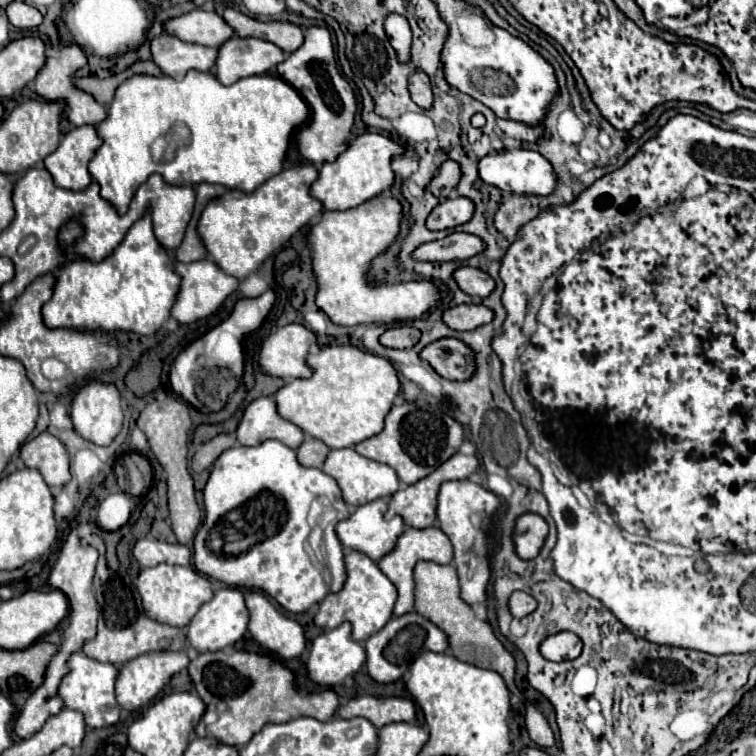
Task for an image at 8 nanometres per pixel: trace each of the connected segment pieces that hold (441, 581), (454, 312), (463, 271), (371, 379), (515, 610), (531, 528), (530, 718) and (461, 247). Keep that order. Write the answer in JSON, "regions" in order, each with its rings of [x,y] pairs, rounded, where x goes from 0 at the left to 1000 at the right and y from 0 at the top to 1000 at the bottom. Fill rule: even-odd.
{"regions":[[[[556,742],[548,750],[548,769],[550,769],[550,800],[548,806],[577,824],[595,848],[595,861],[603,872],[630,880],[635,885],[651,885],[664,893],[669,909],[688,922],[685,909],[680,906],[680,869],[667,858],[667,853],[653,840],[653,832],[646,821],[635,821],[624,803],[611,795],[608,790],[608,771],[603,753],[598,747],[579,747],[571,742]],[[556,787],[556,790],[553,790]],[[556,795],[556,800],[553,800]]],[[[638,401],[603,403],[587,414],[587,427],[603,438],[624,438],[630,433],[646,430],[653,422],[653,411],[640,406]]],[[[608,353],[601,361],[601,369],[608,377],[608,382],[627,396],[643,396],[656,380],[653,369],[630,353]]],[[[437,456],[415,470],[407,470],[405,478],[415,488],[415,496],[407,501],[386,501],[362,522],[368,533],[368,546],[376,554],[394,562],[402,575],[429,583],[437,594],[468,591],[471,586],[489,581],[492,575],[500,575],[508,567],[508,552],[513,549],[529,517],[526,493],[513,475],[489,464],[479,464],[468,456]]],[[[680,782],[677,790],[675,790],[675,811],[683,819],[690,819],[690,816],[706,811],[709,803],[712,803],[712,795],[693,782]]],[[[693,679],[683,689],[683,731],[690,739],[706,739],[725,710],[725,692],[709,679]]],[[[701,930],[696,935],[696,956],[698,956],[698,972],[709,985],[714,985],[717,991],[725,991],[733,985],[733,970],[722,948]]],[[[595,308],[587,316],[561,321],[548,332],[556,345],[616,345],[638,335],[643,321],[622,308]]]]}

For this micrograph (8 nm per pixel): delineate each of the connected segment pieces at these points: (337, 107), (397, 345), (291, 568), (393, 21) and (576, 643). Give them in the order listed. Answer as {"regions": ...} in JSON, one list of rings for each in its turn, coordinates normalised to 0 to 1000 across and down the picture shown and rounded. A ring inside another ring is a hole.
{"regions":[[[[407,36],[405,54],[368,86],[368,99],[381,107],[407,136],[410,157],[394,171],[394,197],[413,216],[437,216],[460,197],[468,184],[468,152],[474,144],[471,126],[450,99],[437,41],[431,36]]],[[[542,430],[516,433],[503,446],[503,454],[505,456],[521,459],[521,462],[540,462],[540,459],[548,459],[553,451],[556,451],[556,438],[550,433],[542,433]]],[[[354,581],[339,591],[307,591],[296,597],[278,626],[278,634],[270,647],[270,692],[257,710],[257,747],[270,761],[288,766],[307,776],[339,776],[357,790],[362,790],[378,808],[399,811],[413,798],[426,795],[434,784],[444,784],[458,771],[458,747],[452,718],[442,702],[442,692],[437,692],[429,702],[429,739],[415,745],[402,718],[407,713],[410,697],[405,692],[405,681],[413,660],[434,657],[439,671],[444,673],[444,687],[460,687],[463,676],[452,660],[452,649],[447,639],[423,620],[399,618],[394,612],[392,597],[378,591],[370,583]]],[[[513,17],[511,25],[508,25],[508,38],[511,38],[511,46],[513,46],[519,62],[526,70],[526,78],[540,81],[540,75],[542,75],[542,52],[545,52],[540,25],[529,17]]],[[[754,835],[728,840],[714,853],[714,864],[728,874],[762,872],[767,866],[767,861],[770,861],[770,848],[762,837],[754,837]]]]}

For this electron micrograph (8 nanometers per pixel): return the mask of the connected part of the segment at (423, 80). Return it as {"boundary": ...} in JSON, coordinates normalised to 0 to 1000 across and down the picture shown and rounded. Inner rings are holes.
{"boundary":[[[550,91],[542,104],[540,104],[540,118],[542,118],[542,128],[545,134],[558,142],[566,144],[571,139],[571,115],[566,107],[566,99],[558,91]]]}

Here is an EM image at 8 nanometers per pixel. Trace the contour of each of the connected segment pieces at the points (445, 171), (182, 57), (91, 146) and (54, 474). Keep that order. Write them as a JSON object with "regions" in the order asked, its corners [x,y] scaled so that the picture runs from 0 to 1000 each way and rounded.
{"regions":[[[[590,213],[590,216],[585,216],[579,231],[571,237],[569,253],[571,253],[579,263],[593,263],[593,261],[598,261],[598,253],[601,253],[603,245],[608,242],[608,234],[611,234],[608,216],[603,216],[603,213]]],[[[209,46],[201,52],[201,78],[217,99],[241,104],[251,91],[278,94],[288,78],[288,65],[265,57],[246,57],[233,46]]],[[[111,165],[95,171],[58,213],[71,242],[82,250],[106,253],[114,250],[122,239],[116,229],[116,216],[130,200],[135,184],[124,165]]],[[[53,573],[42,583],[32,586],[26,604],[34,618],[50,620],[66,644],[82,644],[93,636],[90,597],[79,581],[66,573]]]]}

